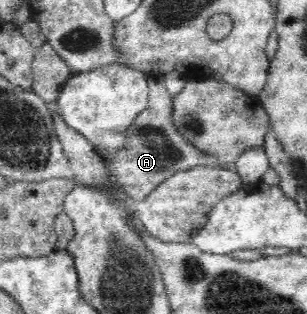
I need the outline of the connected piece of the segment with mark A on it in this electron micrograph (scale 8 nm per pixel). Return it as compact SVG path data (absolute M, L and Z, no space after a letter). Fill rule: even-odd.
M148 74L149 103L134 122L123 132L123 149L112 153L109 158L109 172L115 176L115 186L129 196L133 203L144 200L160 183L176 172L194 168L198 165L222 166L234 169L234 164L223 164L216 157L208 156L192 146L173 125L173 96L167 90L162 74Z

